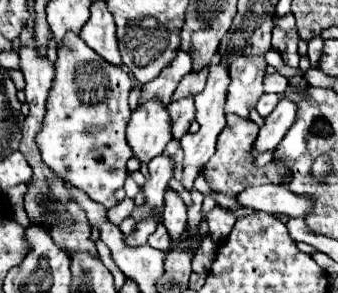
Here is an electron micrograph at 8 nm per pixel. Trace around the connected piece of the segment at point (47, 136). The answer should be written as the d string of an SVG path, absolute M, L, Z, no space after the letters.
M65 35L65 43L57 47L57 61L55 61L55 79L47 99L47 113L43 119L43 127L37 133L37 149L51 171L57 171L65 181L83 189L93 201L105 205L107 209L117 205L113 195L115 189L123 187L127 179L127 161L133 157L133 151L125 139L125 127L131 115L129 109L129 89L131 79L123 71L123 67L113 67L113 63L105 63L91 47L87 47L79 35Z

